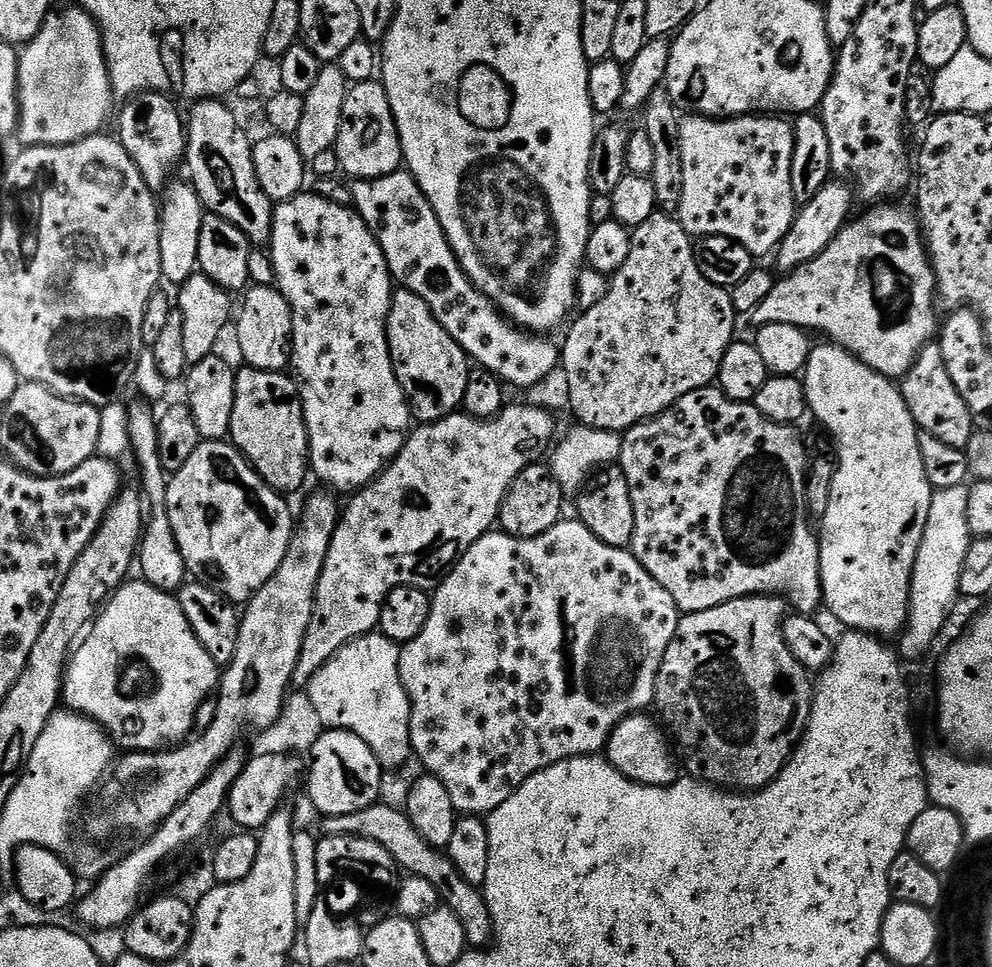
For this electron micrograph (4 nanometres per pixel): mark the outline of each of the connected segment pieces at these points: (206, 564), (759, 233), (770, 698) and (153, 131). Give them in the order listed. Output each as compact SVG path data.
M227 439L223 440L205 440L194 450L194 454L190 454L190 458L186 462L186 466L182 466L182 470L171 473L168 480L168 512L170 518L170 526L173 528L174 538L180 547L182 558L185 560L187 571L191 573L197 580L204 581L205 584L212 585L225 600L229 602L247 602L252 599L254 593L259 588L266 586L266 582L270 582L270 578L278 570L278 566L282 566L282 558L286 558L286 550L292 541L292 533L294 531L294 512L288 509L288 504L281 493L276 492L267 482L263 480L258 473L252 469L248 459L236 449L235 444Z
M688 114L680 121L682 194L678 219L689 236L725 236L750 250L753 258L771 257L796 221L798 201L792 185L796 134L791 123L772 114L713 118Z
M775 594L738 598L726 602L722 606L714 606L714 610L702 610L701 612L689 612L681 615L678 630L674 634L674 638L662 658L662 666L658 670L654 708L655 711L660 711L661 717L659 716L659 719L662 721L667 735L674 741L675 747L682 757L683 767L684 764L688 767L687 775L691 779L702 780L704 783L717 788L739 790L745 794L751 794L776 781L778 774L784 769L792 753L795 752L796 745L804 737L812 709L814 680L809 669L802 667L798 658L794 658L794 654L790 654L790 646L786 646L786 638L784 637L785 615L785 601Z
M137 92L120 112L119 142L138 166L146 186L153 190L169 183L172 168L179 164L181 167L186 156L186 120L175 103L171 95L163 92Z

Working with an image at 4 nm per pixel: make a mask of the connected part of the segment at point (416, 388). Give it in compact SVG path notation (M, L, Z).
M397 287L392 293L392 305L388 311L388 349L394 374L408 399L411 415L415 419L417 416L420 424L433 424L436 420L453 415L463 405L470 371L468 355L462 350L462 346L458 346L458 342L454 342L454 338L450 338L450 334L446 334L438 318L434 318L430 306L426 306L426 302L418 298L418 294L402 287Z

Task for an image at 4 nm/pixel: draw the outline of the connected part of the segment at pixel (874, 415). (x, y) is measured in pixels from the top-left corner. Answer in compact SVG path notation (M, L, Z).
M820 342L813 347L812 353L808 356L808 365L804 367L802 379L806 390L806 402L811 419L816 419L826 431L832 435L836 443L835 465L836 473L830 486L830 506L826 506L826 514L819 521L818 539L820 542L820 581L824 591L823 607L832 611L836 620L841 620L848 630L857 632L871 632L873 636L881 638L895 637L903 629L908 621L908 595L910 594L910 582L914 574L914 562L918 558L920 543L926 530L926 518L930 518L930 502L934 491L932 483L926 478L926 466L922 466L922 450L918 450L918 438L920 432L916 427L914 418L906 406L903 394L899 387L889 377L870 370L856 356L851 356L844 348L831 342Z

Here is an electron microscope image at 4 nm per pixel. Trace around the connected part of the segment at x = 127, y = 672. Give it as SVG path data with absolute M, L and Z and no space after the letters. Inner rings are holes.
M136 578L136 581L134 580L135 579L131 582L121 584L120 587L108 597L103 607L99 609L96 619L92 621L90 627L87 629L86 635L79 641L75 651L71 653L68 667L64 673L62 700L65 705L71 706L78 712L95 720L96 723L112 737L113 741L115 741L119 747L120 744L124 747L124 750L158 752L177 747L185 743L185 741L193 735L192 727L196 724L196 715L199 714L200 707L204 704L204 699L206 699L208 695L211 697L213 693L217 691L222 672L214 662L214 658L210 658L210 654L206 654L206 646L202 646L202 642L198 642L198 638L194 634L194 630L182 610L179 599L171 592L164 592L162 589L155 588L153 585L145 583L143 579Z

